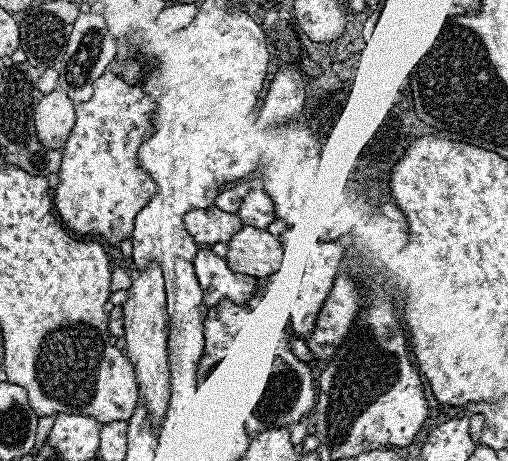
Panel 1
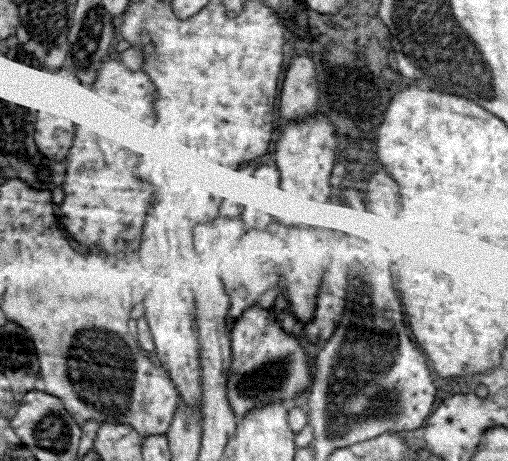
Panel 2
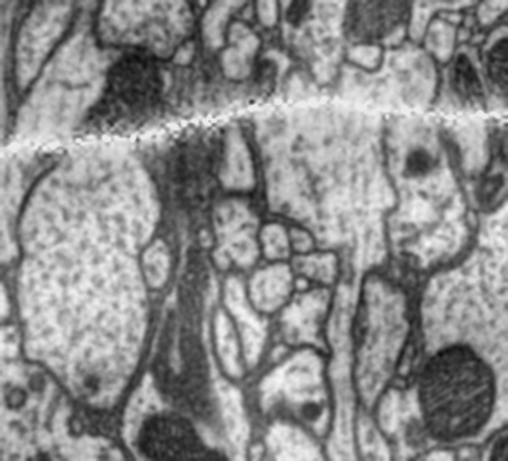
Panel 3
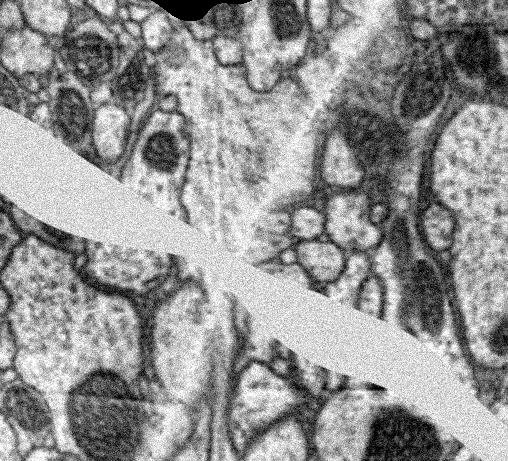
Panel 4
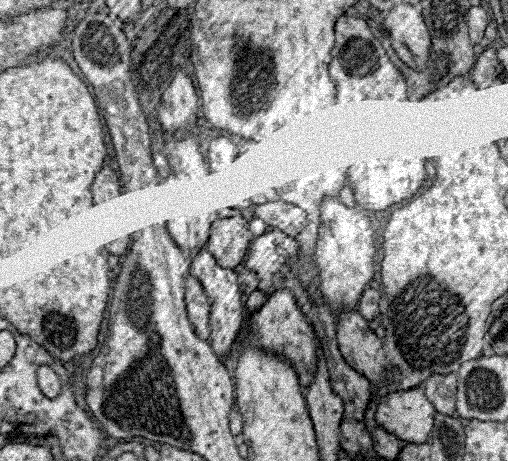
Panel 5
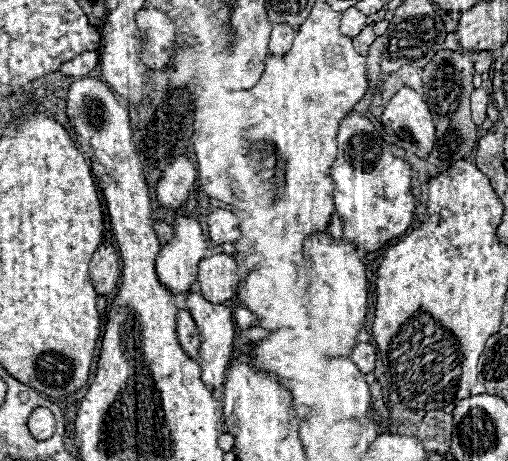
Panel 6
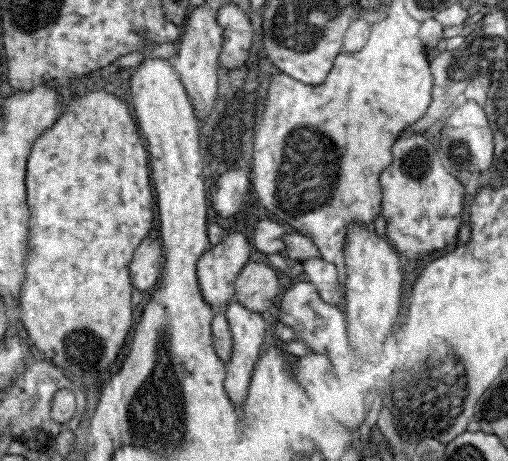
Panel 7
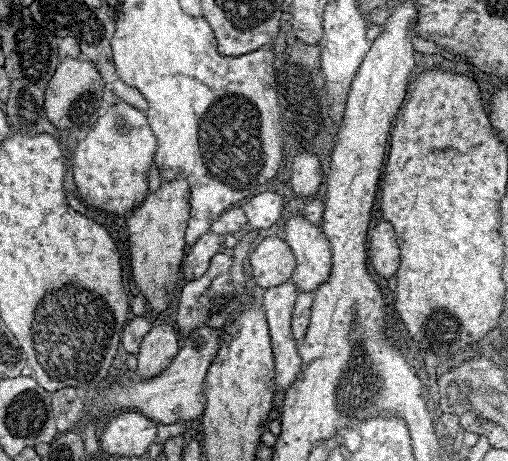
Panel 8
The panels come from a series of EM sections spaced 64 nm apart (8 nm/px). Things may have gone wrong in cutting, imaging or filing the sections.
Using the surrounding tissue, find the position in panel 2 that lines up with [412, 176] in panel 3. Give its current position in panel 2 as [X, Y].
[115, 149]

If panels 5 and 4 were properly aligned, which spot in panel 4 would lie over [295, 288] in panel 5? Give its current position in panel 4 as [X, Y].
[235, 362]

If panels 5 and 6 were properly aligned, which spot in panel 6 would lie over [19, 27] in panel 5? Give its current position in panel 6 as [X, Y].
[14, 95]

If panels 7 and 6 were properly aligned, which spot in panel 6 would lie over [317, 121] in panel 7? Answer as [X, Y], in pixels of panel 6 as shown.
[254, 124]

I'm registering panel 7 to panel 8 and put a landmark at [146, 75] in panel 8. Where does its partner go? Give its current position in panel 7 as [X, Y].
[395, 111]

